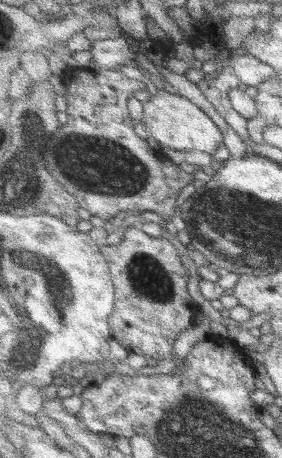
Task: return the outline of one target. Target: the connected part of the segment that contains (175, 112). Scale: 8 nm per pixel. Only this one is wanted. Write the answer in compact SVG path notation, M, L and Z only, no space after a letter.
M160 84L158 86L157 94L143 104L143 125L152 142L160 148L171 148L185 153L201 150L215 155L225 141L222 127L198 103L191 102L191 99L183 95L171 94Z

